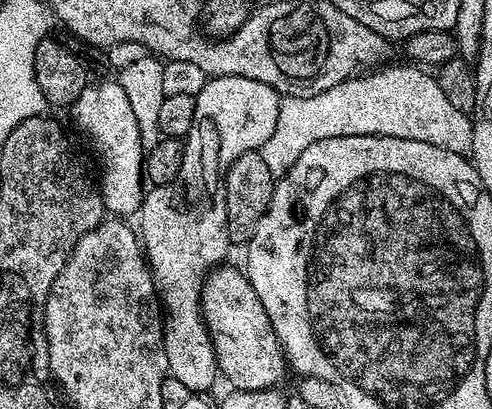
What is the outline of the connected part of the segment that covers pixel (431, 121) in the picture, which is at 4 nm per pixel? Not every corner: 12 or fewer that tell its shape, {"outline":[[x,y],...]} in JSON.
{"outline":[[388,65],[280,100],[274,177],[314,141],[385,135],[471,156],[435,74]]}

